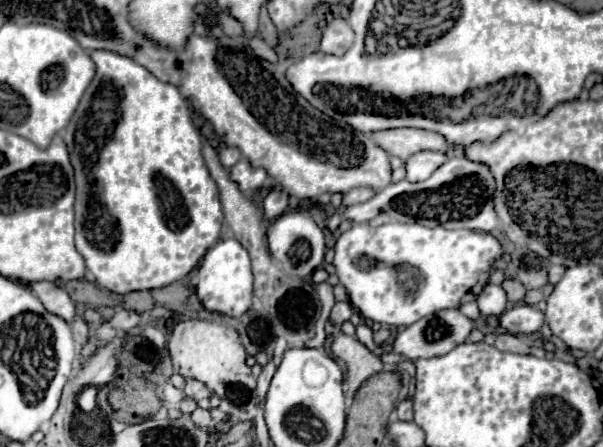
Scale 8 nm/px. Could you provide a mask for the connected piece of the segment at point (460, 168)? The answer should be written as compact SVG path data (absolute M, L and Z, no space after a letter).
M452 157L442 167L438 167L426 181L422 181L422 183L410 183L410 181L402 179L398 183L390 183L388 187L384 187L382 191L378 191L370 201L352 205L348 209L342 209L342 217L344 219L352 219L354 223L362 223L362 221L370 221L378 213L388 213L392 217L392 221L398 221L398 223L422 223L426 227L436 227L436 225L442 223L446 227L450 225L448 229L492 231L492 229L498 227L498 217L496 217L494 201L492 201L494 199L494 191L496 191L496 181L494 181L494 175L488 169L488 165L470 161L468 157Z

